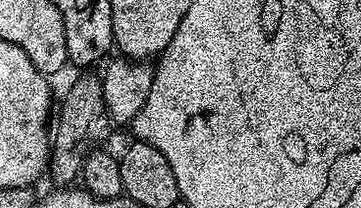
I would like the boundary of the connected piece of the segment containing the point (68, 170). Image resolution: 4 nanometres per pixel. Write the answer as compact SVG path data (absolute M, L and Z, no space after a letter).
M77 75L80 76L69 85L64 100L61 103L59 100L58 114L54 119L54 138L50 143L50 176L56 185L75 184L81 178L88 152L97 150L103 144L100 142L107 137L108 130L114 127L106 109L106 97L102 97L100 75Z

